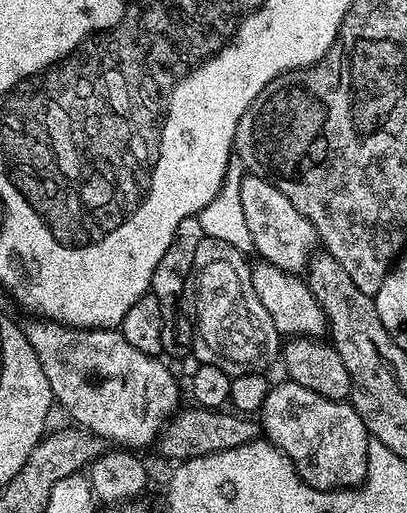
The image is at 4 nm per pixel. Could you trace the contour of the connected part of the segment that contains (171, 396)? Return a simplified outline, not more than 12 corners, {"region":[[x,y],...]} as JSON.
{"region":[[119,329],[23,332],[77,427],[124,448],[181,405]]}

